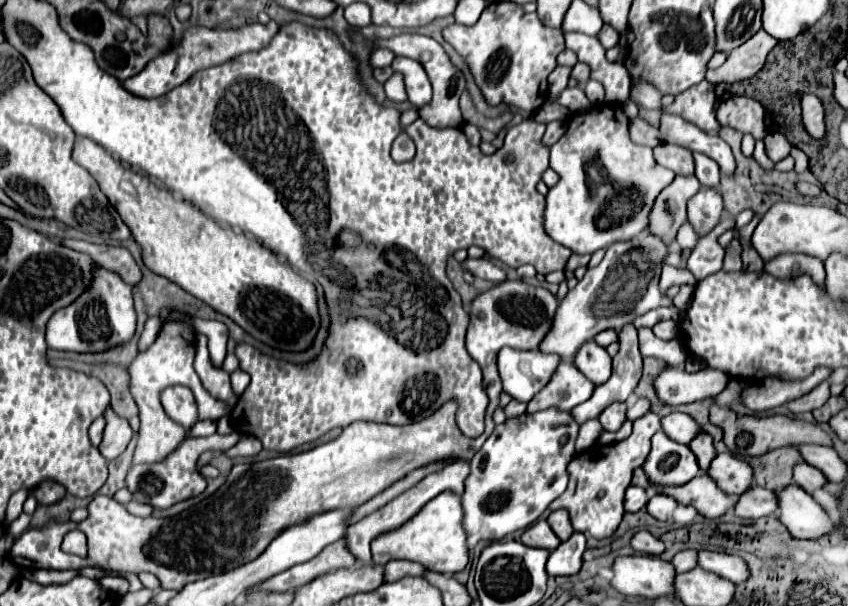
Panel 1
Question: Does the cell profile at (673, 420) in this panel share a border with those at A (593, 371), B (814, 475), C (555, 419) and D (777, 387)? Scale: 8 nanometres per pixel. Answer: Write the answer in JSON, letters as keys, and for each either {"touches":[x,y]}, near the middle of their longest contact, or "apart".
{"A":"apart","B":"apart","C":"apart","D":"apart"}

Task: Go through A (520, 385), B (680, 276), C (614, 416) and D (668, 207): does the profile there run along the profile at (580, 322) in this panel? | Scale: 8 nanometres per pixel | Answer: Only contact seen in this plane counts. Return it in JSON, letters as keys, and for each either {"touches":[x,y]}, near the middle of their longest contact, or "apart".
{"A":{"touches":[551,352]},"B":{"touches":[659,280]},"C":"apart","D":{"touches":[660,237]}}

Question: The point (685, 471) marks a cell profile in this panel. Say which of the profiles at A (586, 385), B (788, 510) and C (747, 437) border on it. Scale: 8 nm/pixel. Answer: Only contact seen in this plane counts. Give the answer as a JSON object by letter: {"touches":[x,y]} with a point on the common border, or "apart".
{"A":"apart","B":"apart","C":"apart"}

